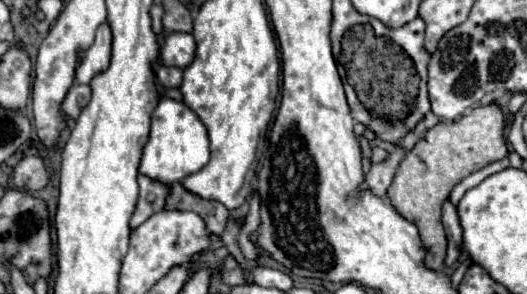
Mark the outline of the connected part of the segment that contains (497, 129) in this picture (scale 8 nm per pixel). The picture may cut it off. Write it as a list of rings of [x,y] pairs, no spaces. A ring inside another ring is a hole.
[[[498,104],[478,106],[470,116],[464,116],[456,122],[444,122],[434,126],[424,134],[424,138],[404,156],[400,168],[394,176],[392,186],[388,188],[388,198],[392,206],[420,230],[422,244],[426,246],[426,266],[440,270],[446,258],[446,232],[440,220],[442,204],[450,196],[452,188],[462,182],[468,174],[482,170],[490,162],[502,160],[508,154],[504,140],[506,116]]]

